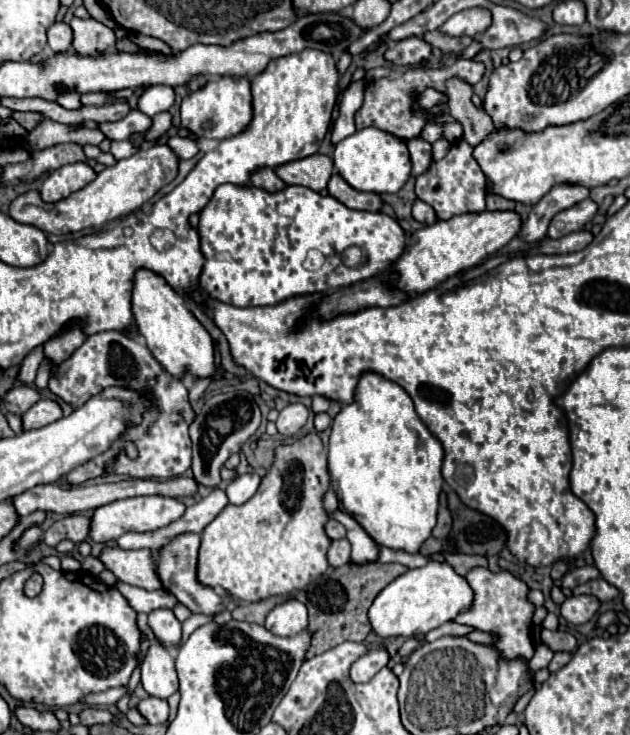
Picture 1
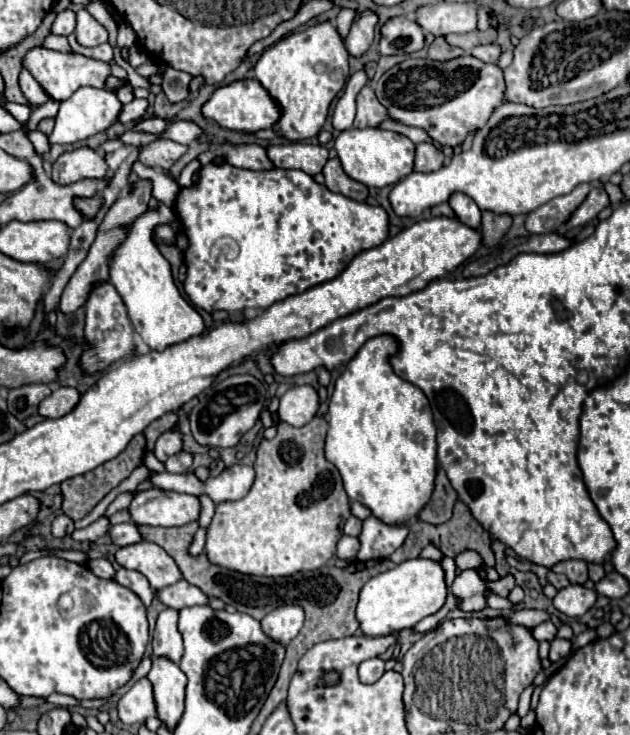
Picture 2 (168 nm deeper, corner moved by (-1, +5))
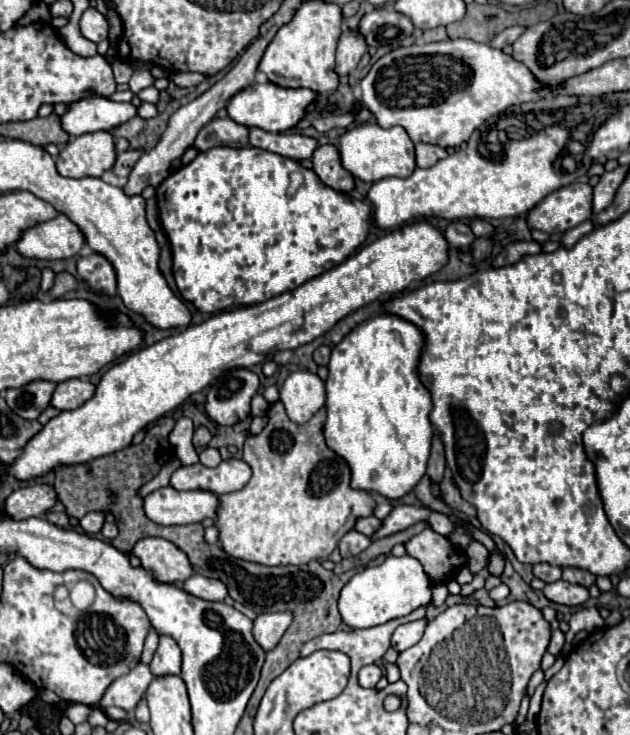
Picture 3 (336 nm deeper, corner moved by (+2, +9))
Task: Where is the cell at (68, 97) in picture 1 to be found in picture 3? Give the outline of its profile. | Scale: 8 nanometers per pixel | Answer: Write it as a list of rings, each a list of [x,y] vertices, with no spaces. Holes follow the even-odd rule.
[[[90,94],[70,106],[62,116],[62,128],[70,136],[80,136],[98,130],[112,130],[136,116],[136,106],[128,102],[112,102],[104,96]]]

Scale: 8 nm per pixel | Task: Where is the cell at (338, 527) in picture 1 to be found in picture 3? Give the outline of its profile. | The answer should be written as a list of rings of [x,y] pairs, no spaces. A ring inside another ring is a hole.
[[[376,516],[360,518],[360,520],[356,522],[356,530],[358,530],[358,532],[362,532],[362,534],[366,534],[366,536],[372,536],[380,526],[382,526],[382,520],[378,520]]]

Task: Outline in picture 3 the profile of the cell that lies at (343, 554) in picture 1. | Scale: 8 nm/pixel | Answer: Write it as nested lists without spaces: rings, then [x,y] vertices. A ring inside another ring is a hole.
[[[352,530],[340,540],[338,548],[340,548],[342,558],[352,558],[352,556],[358,556],[362,550],[366,550],[370,544],[372,544],[372,540],[368,536]]]

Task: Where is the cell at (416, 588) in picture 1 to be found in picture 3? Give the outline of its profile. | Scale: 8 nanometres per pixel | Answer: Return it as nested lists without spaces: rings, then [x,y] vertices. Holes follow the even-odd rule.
[[[388,556],[378,566],[366,566],[362,572],[356,572],[348,584],[340,590],[338,610],[342,622],[350,628],[372,628],[384,624],[392,618],[400,618],[416,610],[418,606],[430,604],[432,584],[422,568],[422,564],[412,556]]]

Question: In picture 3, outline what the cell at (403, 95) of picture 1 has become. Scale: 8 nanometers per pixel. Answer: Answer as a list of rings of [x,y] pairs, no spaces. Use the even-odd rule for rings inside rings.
[[[510,26],[510,28],[506,28],[504,32],[500,32],[496,38],[492,38],[490,44],[492,44],[494,48],[504,48],[506,44],[512,44],[524,30],[526,30],[524,26]]]

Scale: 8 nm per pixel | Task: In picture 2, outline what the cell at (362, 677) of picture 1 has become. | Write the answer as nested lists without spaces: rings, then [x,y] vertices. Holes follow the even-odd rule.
[[[369,658],[359,664],[359,680],[365,684],[371,684],[379,680],[379,676],[385,672],[385,660],[383,658]]]

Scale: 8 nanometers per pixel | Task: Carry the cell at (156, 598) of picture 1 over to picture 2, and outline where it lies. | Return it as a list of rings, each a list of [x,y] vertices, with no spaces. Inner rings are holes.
[[[179,580],[171,586],[165,586],[161,590],[155,590],[155,598],[175,610],[183,610],[189,606],[197,606],[197,604],[207,604],[207,596],[203,596],[203,592],[199,592],[199,588],[195,588],[193,584],[187,584],[187,580]]]

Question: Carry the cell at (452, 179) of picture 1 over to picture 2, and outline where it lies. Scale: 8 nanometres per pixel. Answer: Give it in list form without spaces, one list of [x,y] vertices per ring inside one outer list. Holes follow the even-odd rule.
[[[455,192],[449,198],[449,206],[453,208],[453,212],[459,216],[459,220],[463,220],[467,226],[479,230],[481,228],[481,210],[475,204],[475,200],[471,200],[467,194],[463,192]]]

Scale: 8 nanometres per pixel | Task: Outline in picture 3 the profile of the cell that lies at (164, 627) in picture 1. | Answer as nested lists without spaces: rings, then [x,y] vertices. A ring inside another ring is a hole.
[[[160,636],[158,650],[150,662],[150,670],[156,678],[180,674],[180,648],[170,636]]]

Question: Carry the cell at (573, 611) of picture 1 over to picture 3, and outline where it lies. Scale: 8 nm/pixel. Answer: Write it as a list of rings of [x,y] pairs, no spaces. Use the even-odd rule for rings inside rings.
[[[566,580],[546,584],[542,592],[548,600],[564,606],[580,606],[590,598],[586,588],[580,588],[580,584],[568,584]]]

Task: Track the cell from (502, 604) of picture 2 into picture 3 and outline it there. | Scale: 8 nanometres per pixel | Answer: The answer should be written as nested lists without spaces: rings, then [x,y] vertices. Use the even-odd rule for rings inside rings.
[[[470,542],[468,544],[468,548],[466,548],[466,554],[468,554],[468,558],[470,558],[470,562],[468,562],[468,568],[470,568],[470,572],[472,574],[476,574],[484,564],[486,564],[486,560],[488,560],[488,550],[480,544],[480,542]]]

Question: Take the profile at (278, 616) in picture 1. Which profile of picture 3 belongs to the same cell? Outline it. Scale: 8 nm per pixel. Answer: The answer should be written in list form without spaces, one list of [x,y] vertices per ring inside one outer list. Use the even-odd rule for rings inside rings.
[[[276,612],[276,614],[260,614],[254,620],[254,640],[268,652],[276,648],[282,634],[286,632],[288,624],[292,622],[290,612]]]

